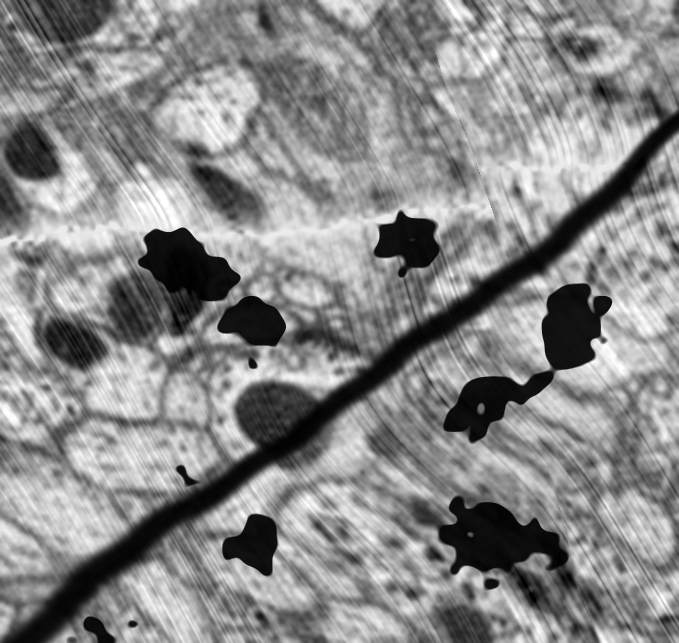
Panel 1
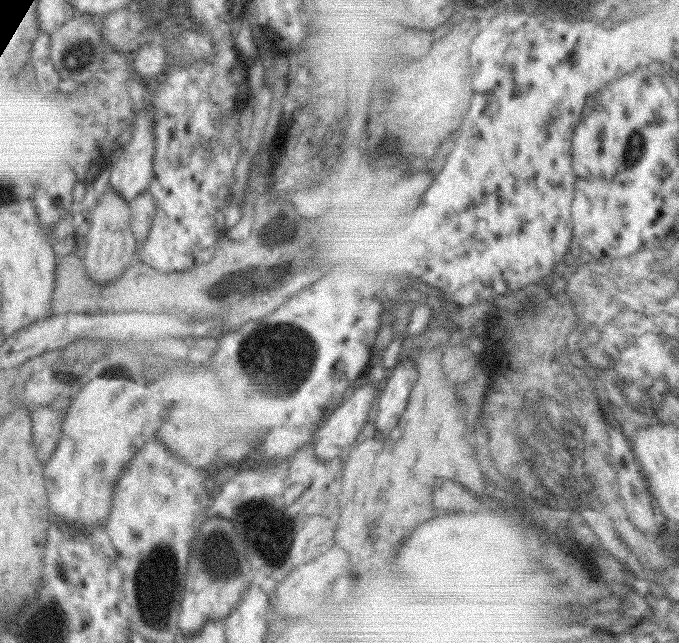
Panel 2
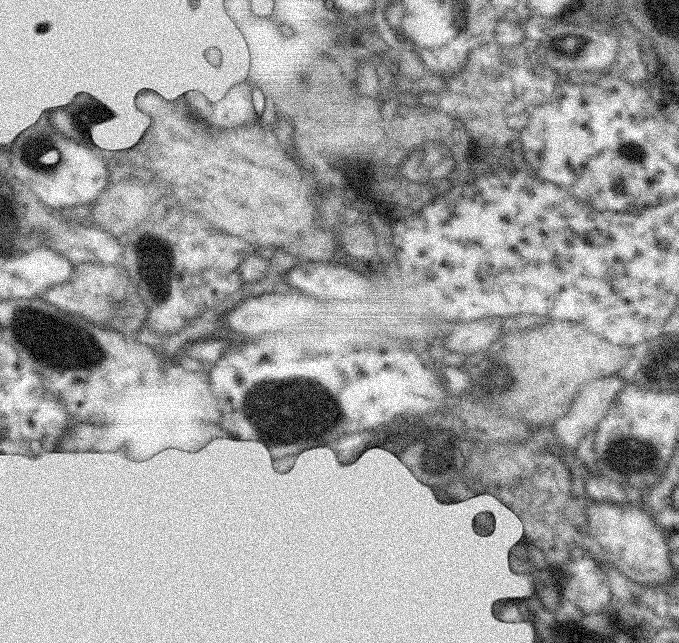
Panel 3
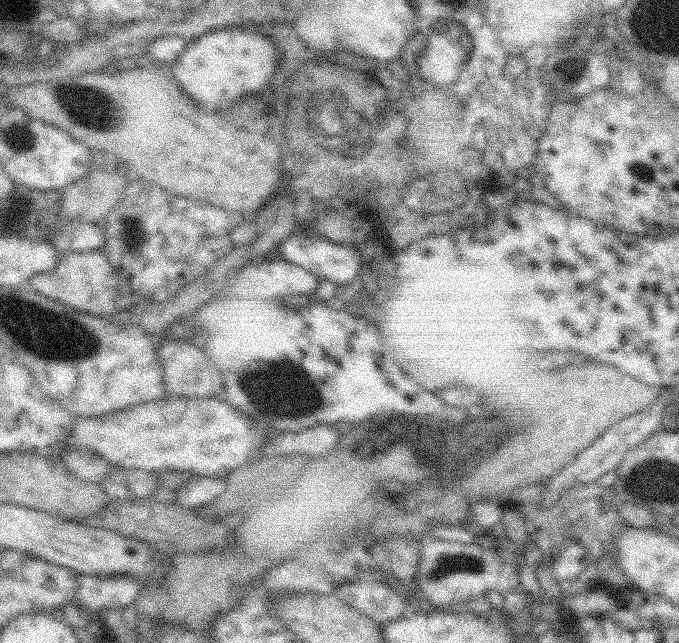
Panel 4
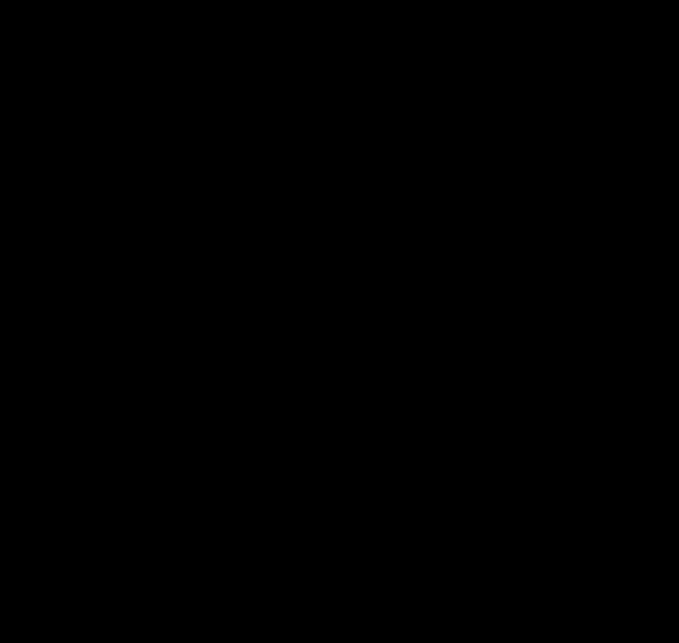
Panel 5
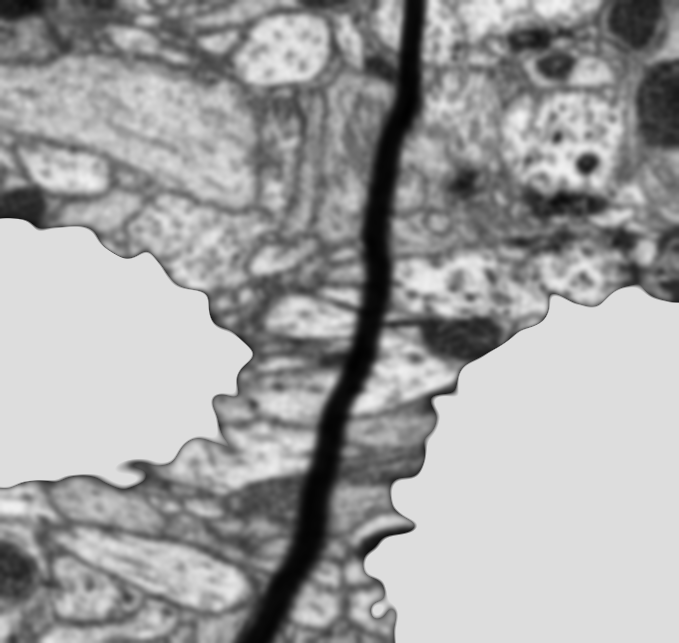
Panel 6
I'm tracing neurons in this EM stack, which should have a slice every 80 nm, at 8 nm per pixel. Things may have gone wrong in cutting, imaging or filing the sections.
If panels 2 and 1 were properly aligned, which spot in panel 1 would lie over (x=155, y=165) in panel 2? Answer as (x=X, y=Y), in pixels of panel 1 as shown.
(x=420, y=619)

